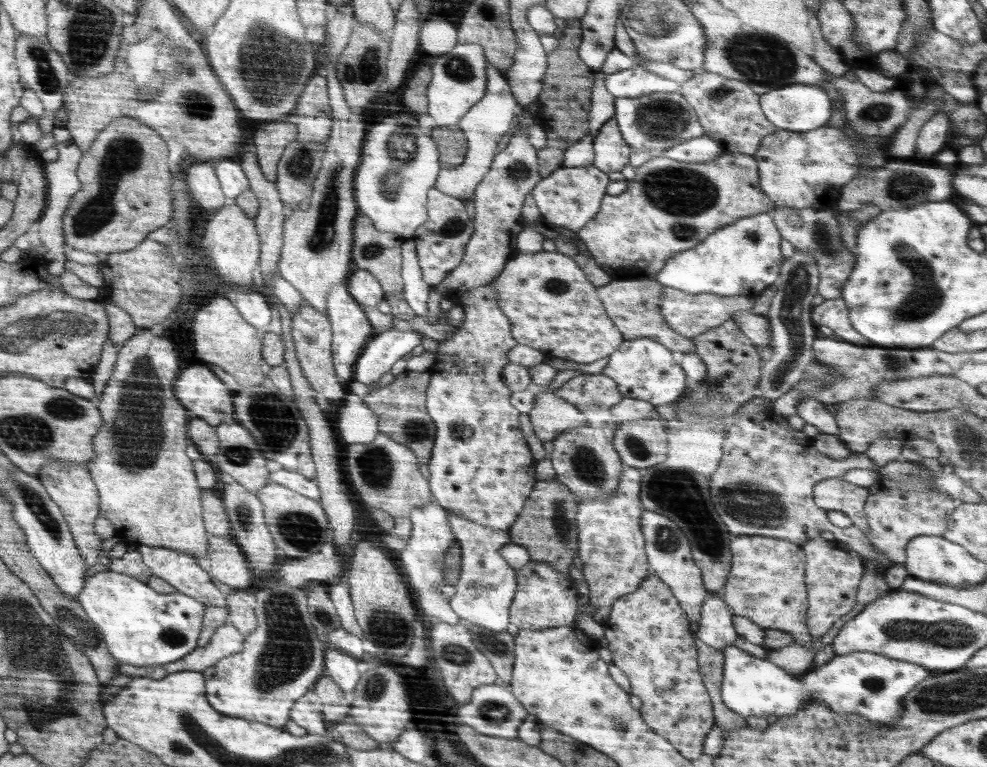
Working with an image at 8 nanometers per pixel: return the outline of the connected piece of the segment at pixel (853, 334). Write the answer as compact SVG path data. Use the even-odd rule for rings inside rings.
M840 297L825 300L820 305L813 307L811 319L816 327L828 326L835 332L834 334L842 336L844 340L866 346L866 338L862 338L860 333L850 324L851 320L848 314L848 307Z

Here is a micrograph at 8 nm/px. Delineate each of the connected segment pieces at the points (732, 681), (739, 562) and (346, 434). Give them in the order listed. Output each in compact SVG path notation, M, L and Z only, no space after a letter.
M734 645L723 648L725 656L721 685L722 702L735 713L747 716L796 714L797 710L815 700L824 701L829 709L842 716L862 716L872 722L893 724L903 711L903 699L930 672L913 662L892 660L882 654L852 652L835 655L821 666L814 666L806 676L794 676L768 659L758 658Z
M736 536L728 545L731 550L731 569L721 591L723 601L732 609L734 615L745 616L764 629L783 630L795 638L796 643L811 645L807 627L807 586L805 583L805 552L799 544L785 539Z
M348 394L339 410L336 424L348 446L370 444L380 433L380 416L360 396Z

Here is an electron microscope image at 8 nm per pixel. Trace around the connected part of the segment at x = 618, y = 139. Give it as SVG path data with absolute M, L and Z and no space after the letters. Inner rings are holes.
M614 117L610 118L593 138L593 149L593 165L606 174L621 172L628 164L630 145L625 141Z

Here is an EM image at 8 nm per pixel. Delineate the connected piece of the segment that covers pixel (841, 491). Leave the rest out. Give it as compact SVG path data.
M838 477L817 482L813 493L818 508L844 512L862 533L868 533L869 526L865 513L869 495L867 487L856 486Z

